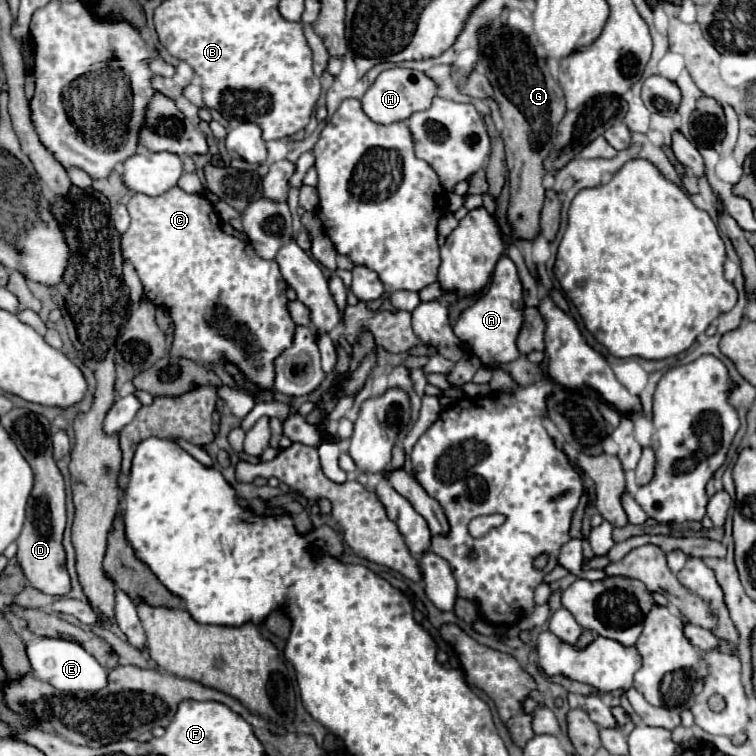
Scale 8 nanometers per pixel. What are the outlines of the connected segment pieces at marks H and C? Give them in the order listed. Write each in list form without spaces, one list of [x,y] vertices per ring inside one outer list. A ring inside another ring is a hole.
[[[389,68],[377,76],[377,80],[365,92],[361,102],[363,102],[363,110],[369,118],[373,118],[379,124],[391,124],[395,120],[407,120],[407,118],[411,118],[411,114],[415,114],[419,110],[427,110],[431,106],[433,98],[437,96],[437,90],[439,90],[437,82],[433,78],[429,78],[425,72],[411,70],[411,68]]]
[[[179,186],[167,190],[161,196],[133,194],[127,202],[131,224],[121,238],[123,256],[127,256],[145,288],[145,296],[171,310],[175,322],[175,336],[171,354],[189,358],[201,364],[227,362],[237,364],[245,378],[259,384],[261,388],[273,388],[273,366],[271,362],[293,342],[295,322],[287,312],[285,280],[279,274],[275,260],[263,260],[255,254],[253,246],[225,234],[215,224],[213,204],[199,194],[187,194]]]

